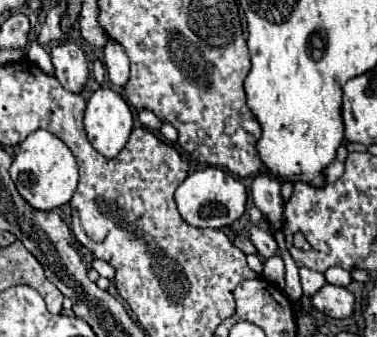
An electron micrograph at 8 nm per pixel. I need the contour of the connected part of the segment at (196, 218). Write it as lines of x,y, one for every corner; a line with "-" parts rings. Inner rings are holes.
206,167
196,171
184,179
184,183
176,189
176,205
182,219
192,227
212,227
222,229
242,217
246,207
246,189
244,185
218,167

